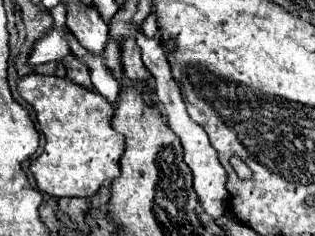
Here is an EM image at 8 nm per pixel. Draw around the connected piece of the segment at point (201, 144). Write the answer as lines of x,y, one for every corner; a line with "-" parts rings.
138,29
136,33
136,43
138,47
142,49
142,61
146,65
146,69
152,73
154,77
154,85
156,85
156,97
158,101
162,103
162,109
164,109
164,115
166,115
166,121
170,125
170,129
180,137
182,141
182,147
184,147
184,163
190,167
192,171
192,177
194,177
194,191
198,193
198,201
202,203
204,211
218,219
224,211
226,211
226,171
224,167
220,165
218,157
216,157
216,149
210,145
206,133
202,127
198,127
198,123
194,123
188,113
186,113
186,105
184,105
184,99
182,99
182,93
176,85
176,81
172,79
172,73
170,73
170,65
166,61
166,55
164,55
164,47
160,45
160,41
156,41
154,37
146,37
142,33
142,29

